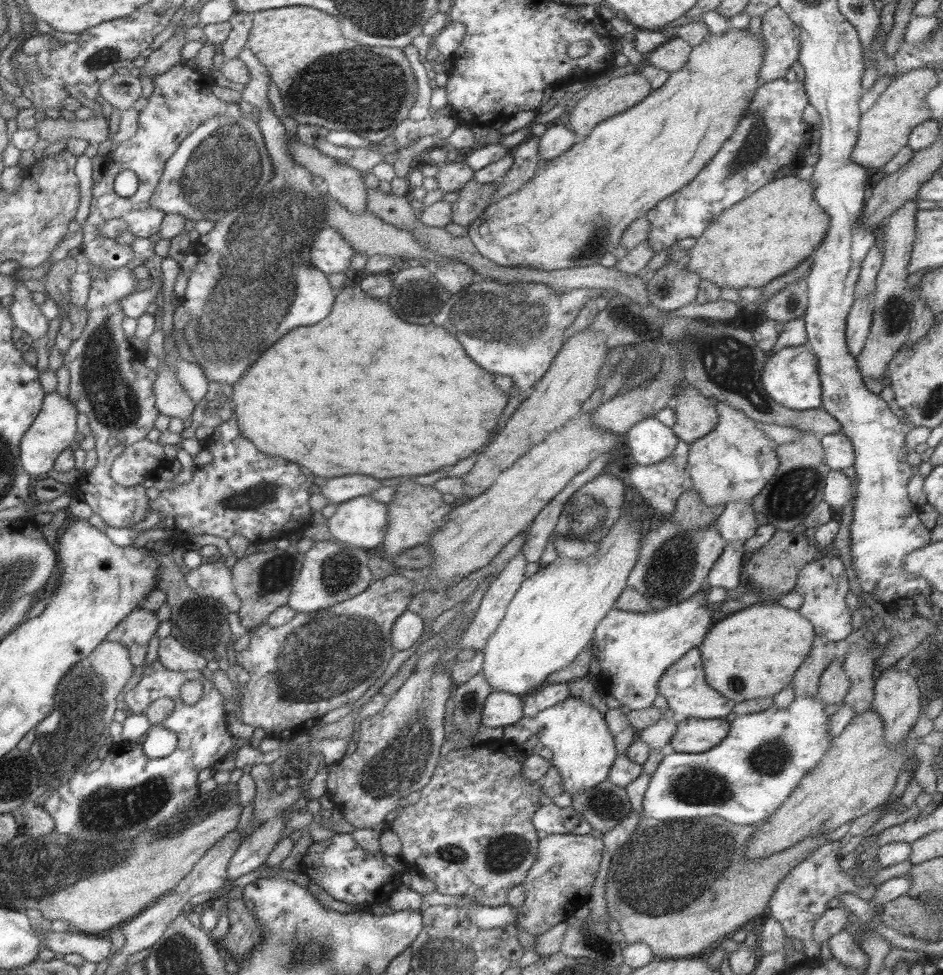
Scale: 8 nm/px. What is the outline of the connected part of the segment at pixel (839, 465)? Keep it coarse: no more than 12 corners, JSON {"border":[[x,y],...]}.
{"border":[[843,433],[820,436],[824,463],[841,471],[854,463]]}

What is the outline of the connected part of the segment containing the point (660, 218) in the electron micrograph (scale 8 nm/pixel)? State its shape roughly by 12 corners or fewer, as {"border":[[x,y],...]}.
{"border":[[803,81],[761,83],[734,132],[645,216],[697,239],[811,143]]}

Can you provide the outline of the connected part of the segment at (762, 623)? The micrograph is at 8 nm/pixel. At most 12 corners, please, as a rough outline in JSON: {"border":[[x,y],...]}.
{"border":[[774,601],[717,617],[697,646],[733,703],[775,696],[814,628]]}

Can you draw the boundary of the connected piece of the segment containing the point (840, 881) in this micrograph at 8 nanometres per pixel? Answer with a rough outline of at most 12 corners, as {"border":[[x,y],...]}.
{"border":[[823,842],[778,882],[766,914],[819,958],[812,928],[825,904],[849,893],[867,901]]}

